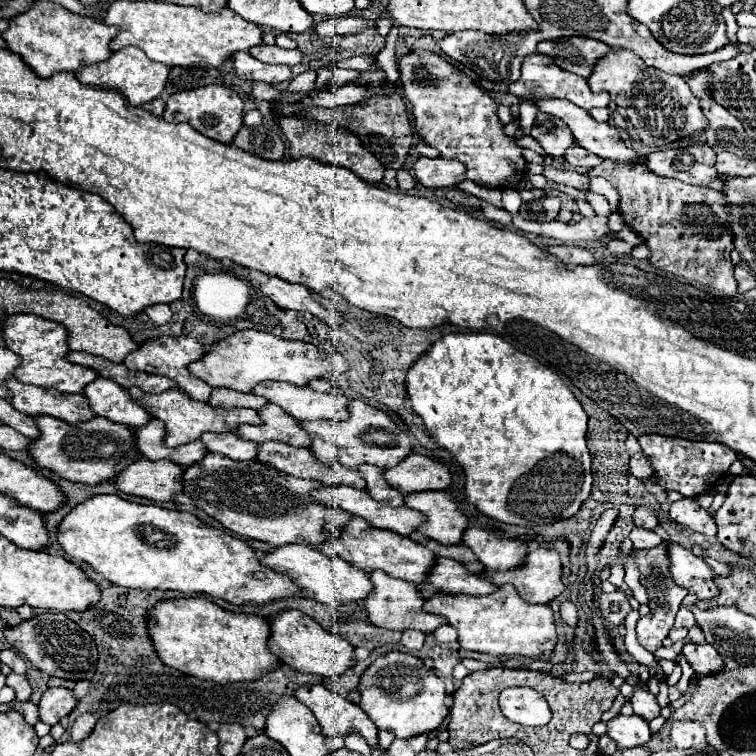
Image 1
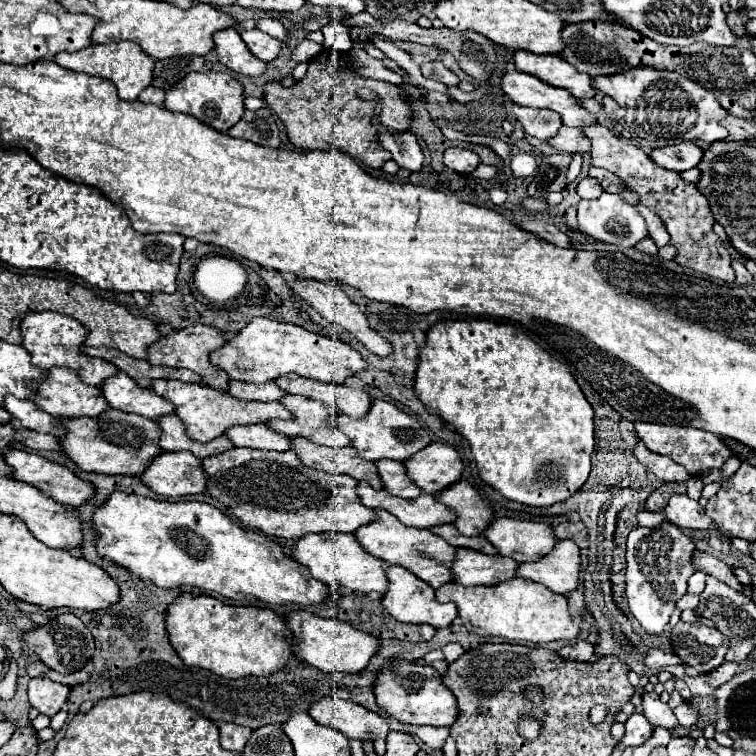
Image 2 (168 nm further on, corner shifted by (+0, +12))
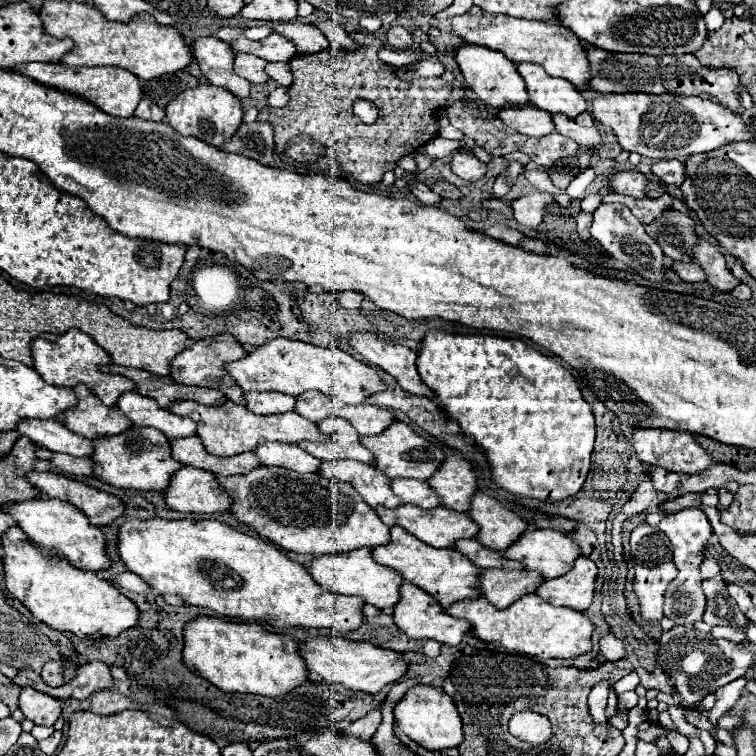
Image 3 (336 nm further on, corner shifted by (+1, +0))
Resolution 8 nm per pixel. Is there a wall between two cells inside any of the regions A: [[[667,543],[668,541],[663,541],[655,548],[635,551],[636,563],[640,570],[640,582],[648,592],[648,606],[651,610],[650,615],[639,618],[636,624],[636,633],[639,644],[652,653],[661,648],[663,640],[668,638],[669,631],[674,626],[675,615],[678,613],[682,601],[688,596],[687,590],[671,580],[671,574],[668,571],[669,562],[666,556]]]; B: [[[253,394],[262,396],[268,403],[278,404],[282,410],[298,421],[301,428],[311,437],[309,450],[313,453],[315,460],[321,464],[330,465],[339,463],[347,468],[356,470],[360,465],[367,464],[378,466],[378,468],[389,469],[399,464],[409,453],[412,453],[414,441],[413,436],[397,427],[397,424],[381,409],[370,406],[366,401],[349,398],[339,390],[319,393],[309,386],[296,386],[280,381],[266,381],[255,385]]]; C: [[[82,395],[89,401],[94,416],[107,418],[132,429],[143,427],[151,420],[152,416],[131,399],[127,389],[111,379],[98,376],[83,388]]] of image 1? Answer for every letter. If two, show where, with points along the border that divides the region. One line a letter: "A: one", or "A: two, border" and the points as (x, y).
A: one
B: two, border (349, 398), (346, 406), (348, 416), (342, 420), (336, 421), (321, 418), (298, 421)
C: one

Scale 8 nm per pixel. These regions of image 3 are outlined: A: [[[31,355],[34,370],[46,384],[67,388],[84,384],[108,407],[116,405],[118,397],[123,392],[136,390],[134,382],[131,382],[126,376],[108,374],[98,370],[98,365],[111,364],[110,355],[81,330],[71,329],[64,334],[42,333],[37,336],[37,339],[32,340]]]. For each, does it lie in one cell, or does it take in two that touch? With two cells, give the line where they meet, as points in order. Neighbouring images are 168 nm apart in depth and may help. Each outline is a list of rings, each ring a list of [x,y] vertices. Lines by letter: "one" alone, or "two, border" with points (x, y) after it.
A: one

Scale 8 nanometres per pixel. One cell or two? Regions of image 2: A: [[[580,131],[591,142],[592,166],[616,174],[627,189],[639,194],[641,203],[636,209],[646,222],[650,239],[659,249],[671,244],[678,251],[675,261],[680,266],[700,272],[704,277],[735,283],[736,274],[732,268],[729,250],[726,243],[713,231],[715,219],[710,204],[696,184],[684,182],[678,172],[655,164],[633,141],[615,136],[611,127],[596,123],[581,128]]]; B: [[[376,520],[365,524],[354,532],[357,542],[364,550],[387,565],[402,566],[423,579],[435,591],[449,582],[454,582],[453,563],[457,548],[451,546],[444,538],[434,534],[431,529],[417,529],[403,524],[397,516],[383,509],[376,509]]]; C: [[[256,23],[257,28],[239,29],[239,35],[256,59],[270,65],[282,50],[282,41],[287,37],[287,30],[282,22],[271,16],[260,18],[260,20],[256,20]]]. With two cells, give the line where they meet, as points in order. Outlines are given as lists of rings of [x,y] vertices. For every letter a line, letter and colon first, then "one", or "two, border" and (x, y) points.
A: two, border (640, 205), (643, 204), (648, 207), (660, 219), (668, 232), (668, 243)
B: one
C: two, border (256, 28), (269, 34), (281, 41)

